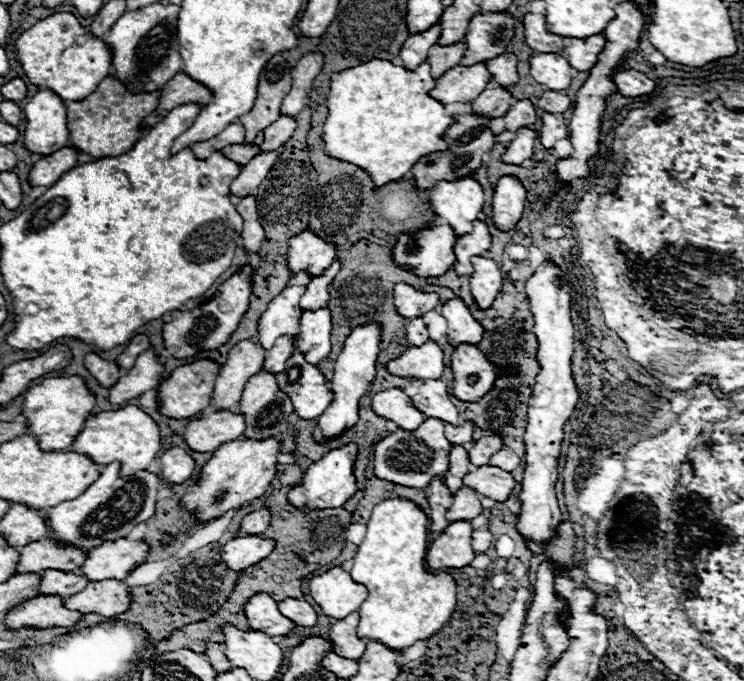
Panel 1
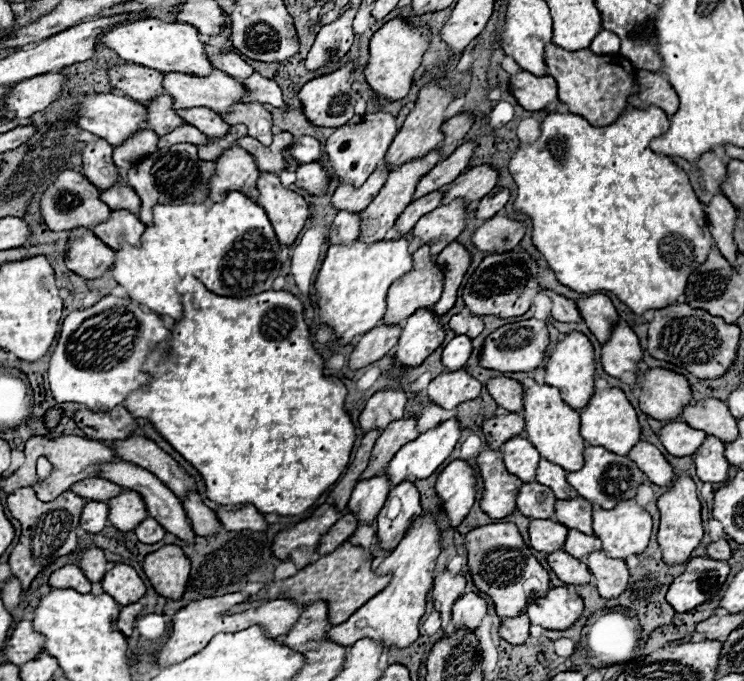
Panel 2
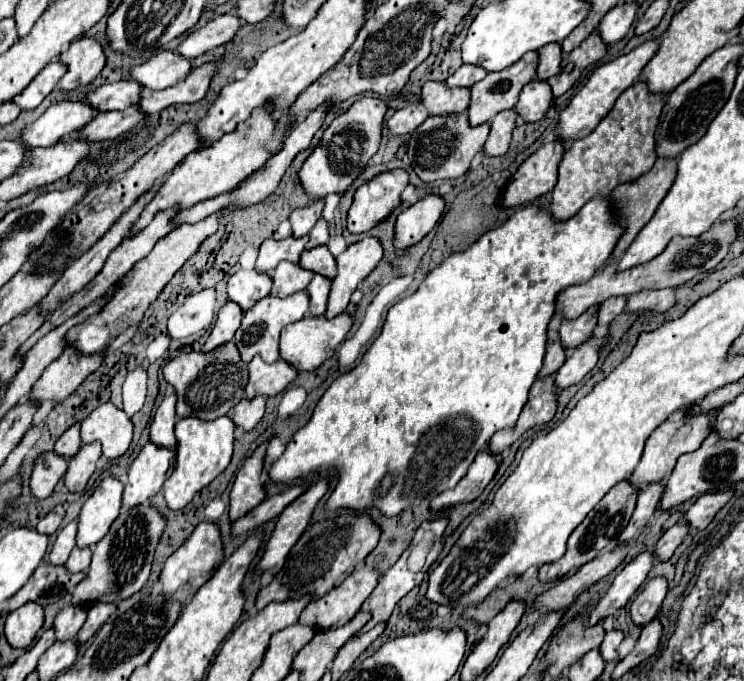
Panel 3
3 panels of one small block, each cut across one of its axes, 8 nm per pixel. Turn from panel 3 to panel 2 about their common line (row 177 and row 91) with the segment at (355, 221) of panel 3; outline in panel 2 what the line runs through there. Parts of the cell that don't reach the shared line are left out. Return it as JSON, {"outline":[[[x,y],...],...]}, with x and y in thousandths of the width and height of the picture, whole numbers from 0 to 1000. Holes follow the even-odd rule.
{"outline":[[[543,23],[522,29],[500,53],[500,59],[497,59],[497,88],[495,88],[489,109],[492,109],[497,129],[508,138],[511,147],[516,147],[516,150],[538,147],[548,138],[548,132],[554,126],[554,112],[562,103],[570,76],[575,73],[578,59],[581,59],[581,44],[573,35],[559,38],[551,26],[543,26]]]}

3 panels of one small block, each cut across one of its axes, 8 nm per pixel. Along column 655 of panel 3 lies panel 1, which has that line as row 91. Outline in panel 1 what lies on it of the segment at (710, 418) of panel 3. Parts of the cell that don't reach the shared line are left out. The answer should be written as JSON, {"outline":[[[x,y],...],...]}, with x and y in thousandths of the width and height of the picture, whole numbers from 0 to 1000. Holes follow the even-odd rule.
{"outline":[[[651,91],[637,97],[610,97],[589,117],[578,141],[583,141],[594,153],[610,153],[610,150],[626,153],[634,150],[659,123],[661,109],[656,106]]]}

